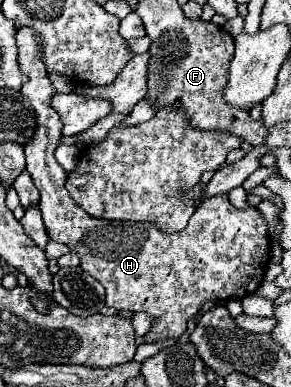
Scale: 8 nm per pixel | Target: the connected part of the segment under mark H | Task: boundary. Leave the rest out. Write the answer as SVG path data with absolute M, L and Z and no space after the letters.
M21 27L17 31L17 49L21 71L29 75L29 81L21 87L21 95L31 101L39 123L35 139L25 147L25 155L27 173L41 193L39 209L43 223L53 241L81 255L81 269L105 287L107 307L149 313L157 323L147 335L147 341L159 341L181 337L187 329L187 321L199 313L203 303L211 299L243 299L255 293L271 259L269 227L257 207L235 209L227 195L213 195L197 205L183 233L163 235L151 227L151 223L91 219L73 203L65 189L67 173L55 159L55 149L63 137L63 123L59 113L51 107L51 99L57 91L43 63L43 41L31 27Z

